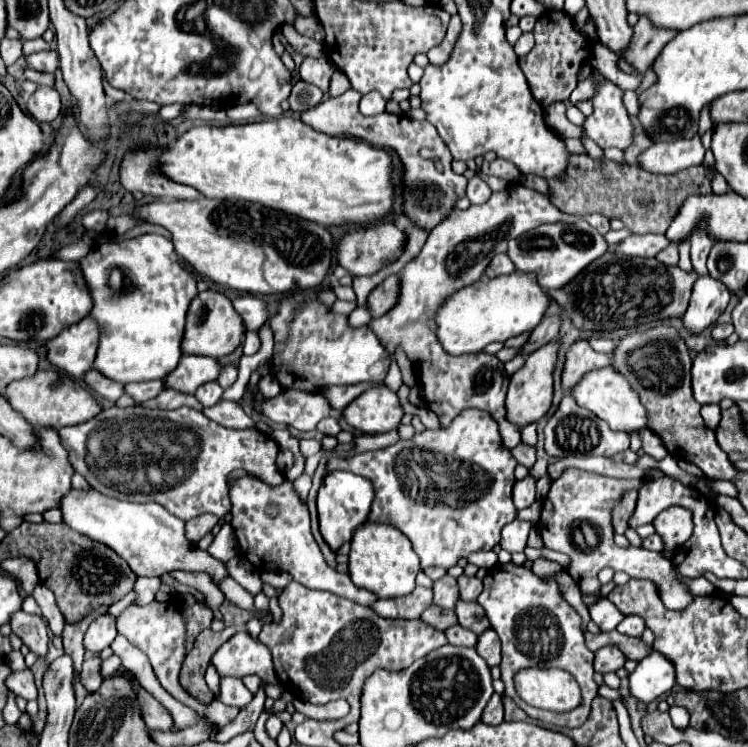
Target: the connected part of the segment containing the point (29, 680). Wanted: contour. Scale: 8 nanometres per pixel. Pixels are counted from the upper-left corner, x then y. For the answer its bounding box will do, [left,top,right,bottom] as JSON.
[7,669,37,701]

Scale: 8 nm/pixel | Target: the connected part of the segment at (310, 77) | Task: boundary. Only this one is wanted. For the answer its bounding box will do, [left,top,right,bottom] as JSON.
[301,57,335,91]

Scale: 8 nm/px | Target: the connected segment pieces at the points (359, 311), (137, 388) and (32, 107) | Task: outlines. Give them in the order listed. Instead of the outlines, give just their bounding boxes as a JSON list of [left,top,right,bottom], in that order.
[[349,305,371,327],[125,381,165,403],[27,87,61,123]]

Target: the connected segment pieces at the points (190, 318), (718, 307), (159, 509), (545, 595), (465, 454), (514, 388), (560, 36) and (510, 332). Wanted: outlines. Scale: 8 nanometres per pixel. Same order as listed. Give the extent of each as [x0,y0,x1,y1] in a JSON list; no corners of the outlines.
[[183,291,245,357],[683,275,731,331],[59,487,227,581],[477,563,597,727],[327,409,517,569],[505,343,559,429],[519,9,591,107],[435,271,549,355]]

